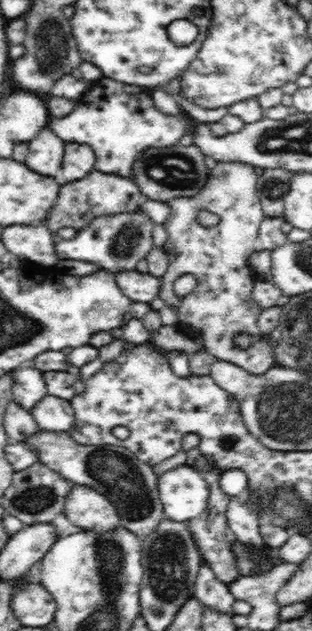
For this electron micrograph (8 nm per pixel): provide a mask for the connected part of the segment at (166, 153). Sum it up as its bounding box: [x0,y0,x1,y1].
[132,144,209,202]

